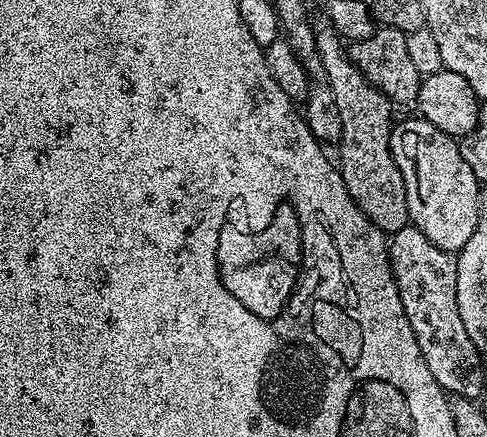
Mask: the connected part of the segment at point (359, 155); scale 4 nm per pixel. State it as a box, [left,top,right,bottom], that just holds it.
[315,26,407,234]

